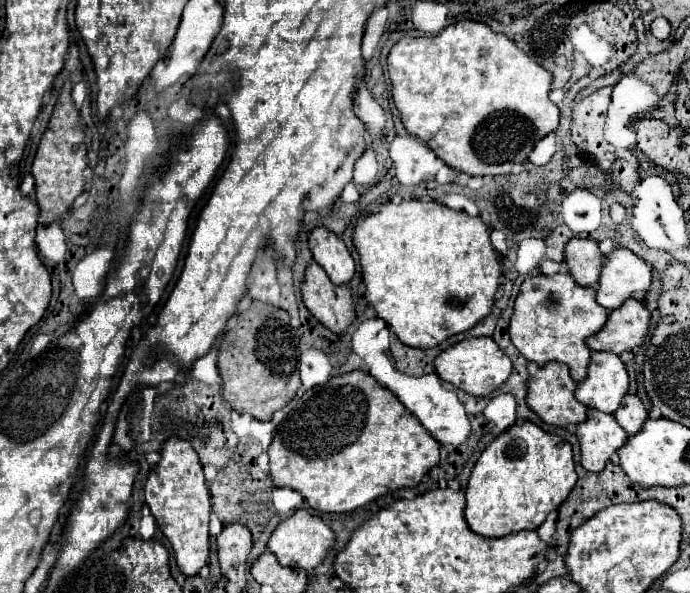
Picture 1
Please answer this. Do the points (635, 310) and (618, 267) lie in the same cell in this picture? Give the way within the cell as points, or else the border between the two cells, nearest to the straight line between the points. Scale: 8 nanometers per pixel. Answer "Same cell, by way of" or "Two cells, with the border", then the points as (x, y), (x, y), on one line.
Two cells, with the border (610, 313), (620, 309), (628, 299), (643, 301)

